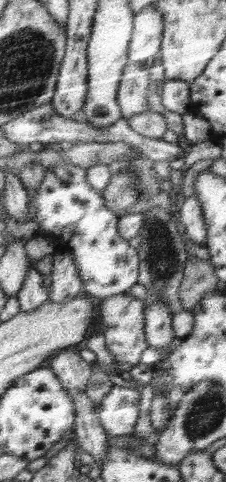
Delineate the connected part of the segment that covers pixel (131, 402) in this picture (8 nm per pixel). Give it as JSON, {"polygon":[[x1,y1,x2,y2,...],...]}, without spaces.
{"polygon":[[115,386,103,401,95,401,95,405,110,435,135,435,141,417,141,391]]}

